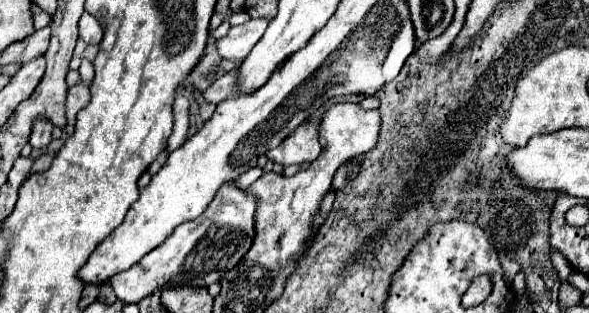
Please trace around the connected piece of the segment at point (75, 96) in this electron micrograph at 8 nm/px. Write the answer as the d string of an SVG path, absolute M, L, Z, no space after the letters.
M80 83L80 85L76 85L76 87L72 87L72 89L68 91L66 117L68 117L68 123L70 123L70 125L74 125L78 111L86 107L88 99L90 99L90 89L88 89L84 83Z

